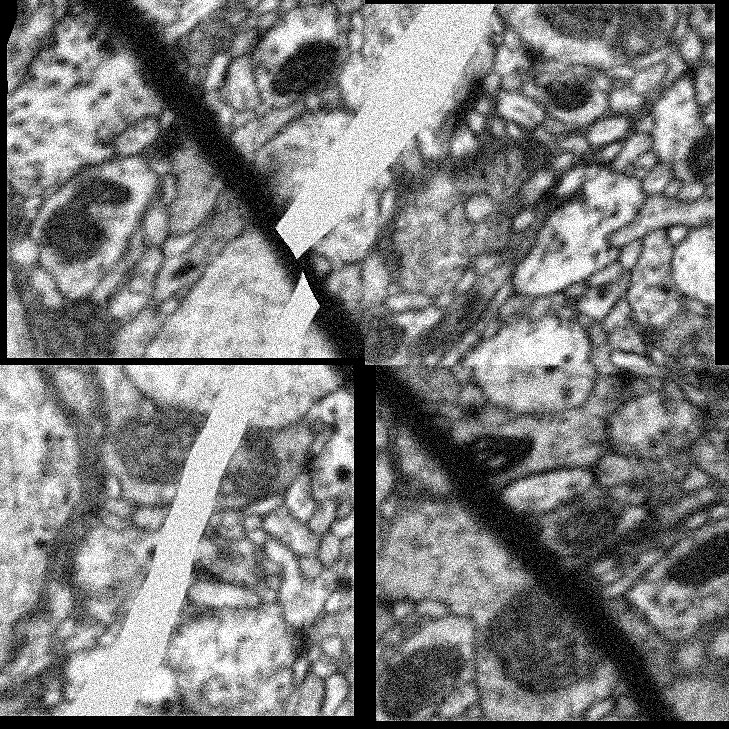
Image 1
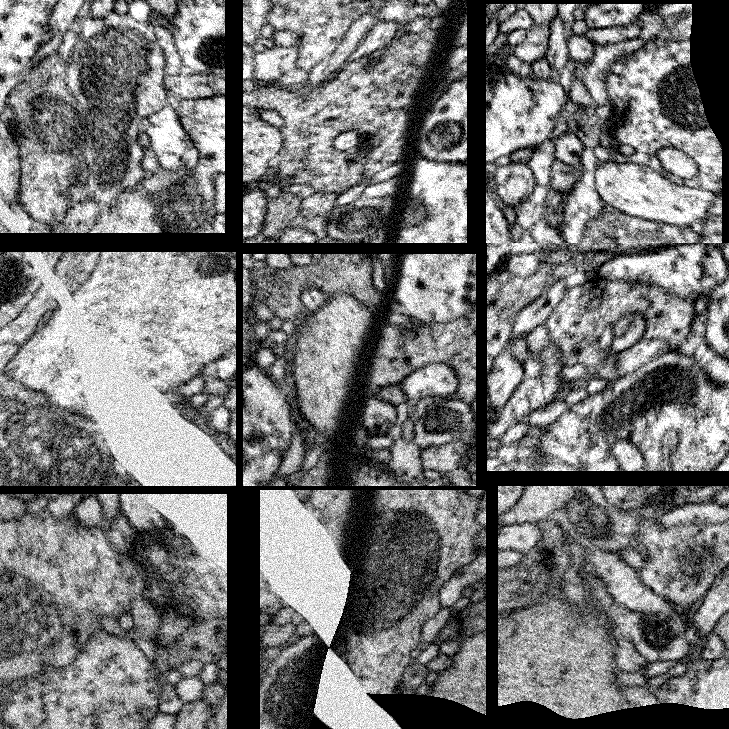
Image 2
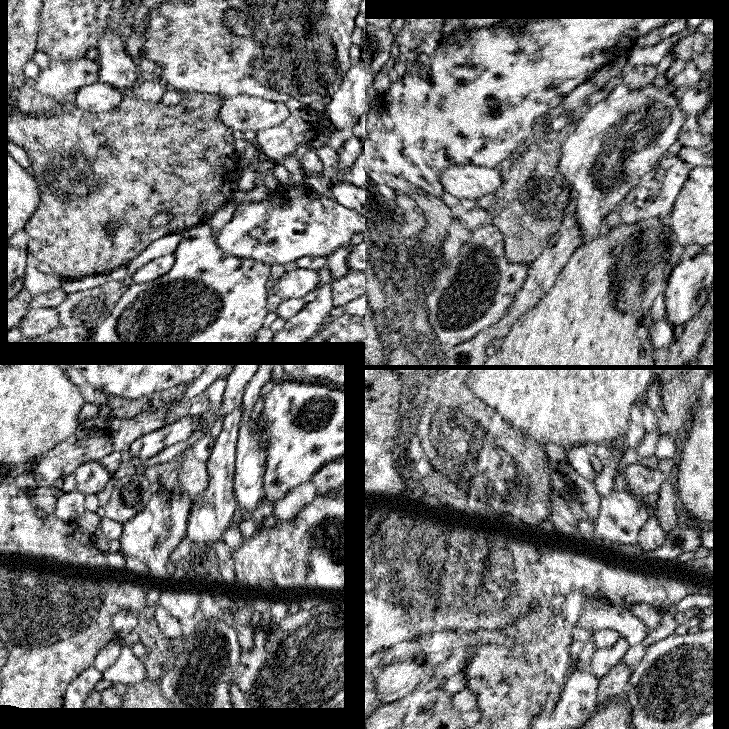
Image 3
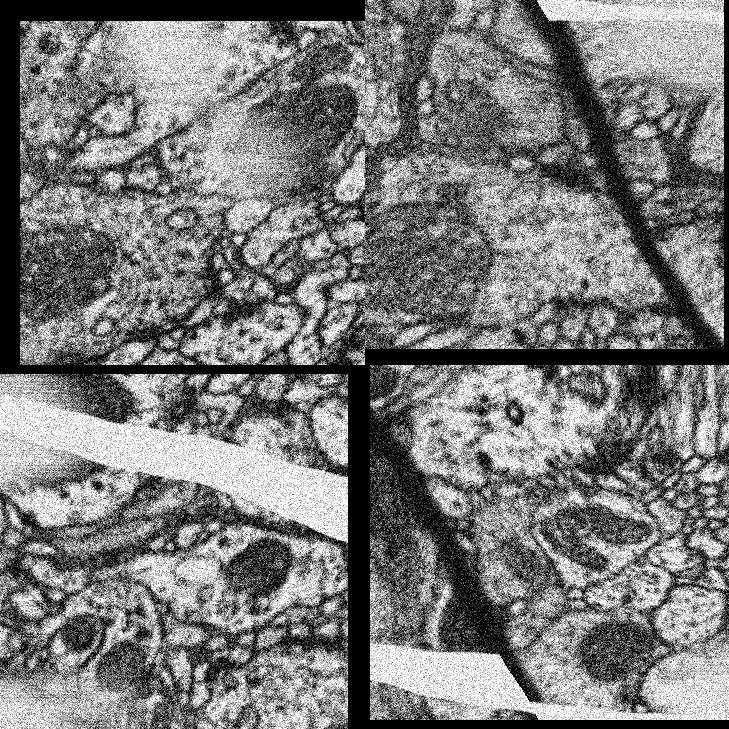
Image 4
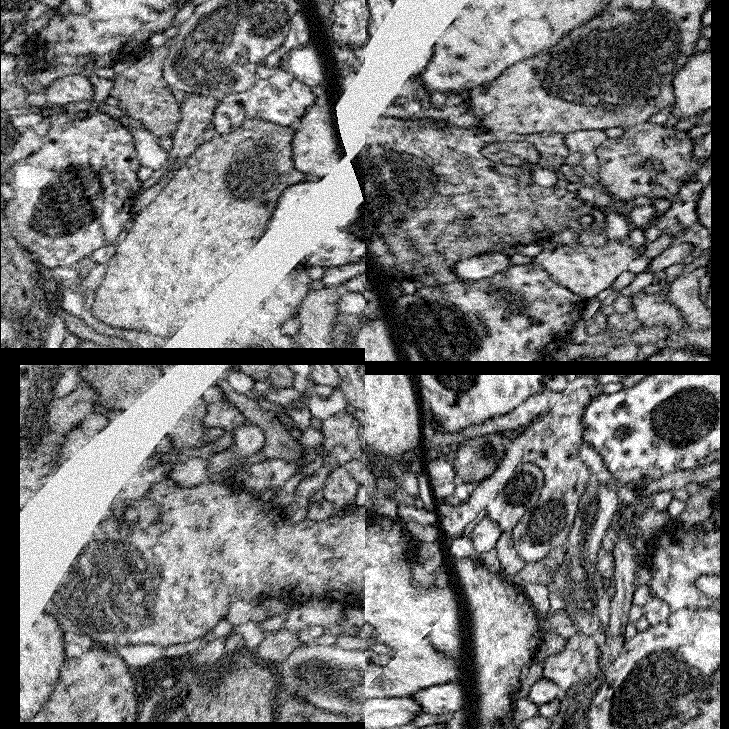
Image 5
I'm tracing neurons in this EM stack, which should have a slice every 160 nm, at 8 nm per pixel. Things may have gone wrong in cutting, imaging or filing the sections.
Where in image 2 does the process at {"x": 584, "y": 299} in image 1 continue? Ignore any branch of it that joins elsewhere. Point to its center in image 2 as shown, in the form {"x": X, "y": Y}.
{"x": 515, "y": 181}

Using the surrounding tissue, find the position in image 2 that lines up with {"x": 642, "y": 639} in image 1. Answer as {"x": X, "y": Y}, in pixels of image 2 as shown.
{"x": 521, "y": 518}

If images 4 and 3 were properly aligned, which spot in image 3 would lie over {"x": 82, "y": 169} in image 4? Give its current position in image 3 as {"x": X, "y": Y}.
{"x": 73, "y": 79}

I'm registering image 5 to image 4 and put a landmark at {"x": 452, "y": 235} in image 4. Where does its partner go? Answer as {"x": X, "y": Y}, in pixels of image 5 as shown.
{"x": 133, "y": 566}

